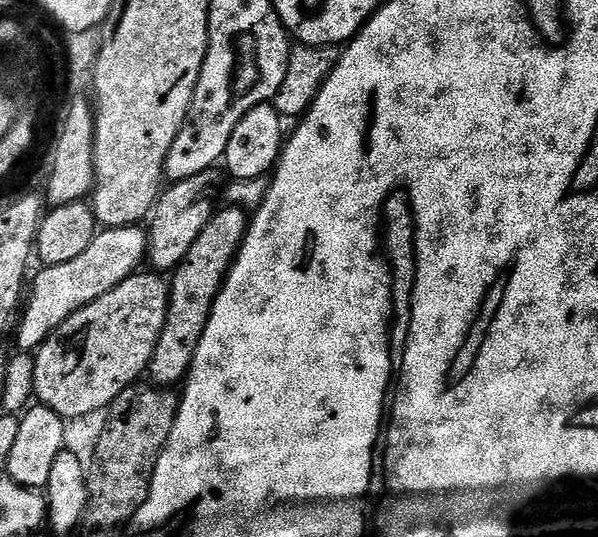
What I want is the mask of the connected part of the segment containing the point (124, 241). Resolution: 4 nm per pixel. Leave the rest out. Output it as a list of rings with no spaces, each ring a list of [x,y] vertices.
[[[139,225],[108,227],[100,230],[95,239],[89,241],[89,249],[85,249],[85,253],[79,254],[78,257],[73,257],[73,261],[65,261],[65,265],[43,267],[35,279],[35,284],[32,287],[30,284],[29,294],[18,320],[18,350],[23,353],[34,352],[73,313],[97,301],[97,297],[109,293],[109,289],[117,289],[121,281],[136,274],[142,268],[139,266],[147,259],[148,238],[148,232]]]

